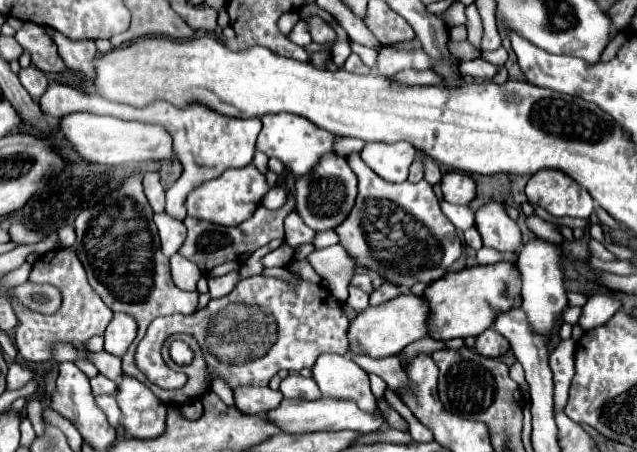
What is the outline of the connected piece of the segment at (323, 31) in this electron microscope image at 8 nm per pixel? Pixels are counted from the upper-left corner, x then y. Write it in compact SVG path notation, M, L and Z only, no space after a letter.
M309 16L307 18L307 26L309 26L309 32L311 32L311 38L313 42L317 44L325 44L325 42L333 42L337 36L335 36L335 30L319 16Z

